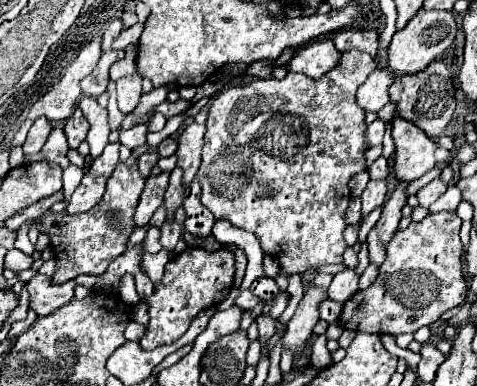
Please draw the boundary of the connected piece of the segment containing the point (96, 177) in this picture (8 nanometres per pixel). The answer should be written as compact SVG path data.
M121 142L107 144L103 154L93 160L89 172L83 176L79 188L73 192L73 196L65 208L67 214L87 212L101 200L101 196L105 192L105 182L111 176L115 164L119 162L119 158L117 158L119 148L121 148Z

